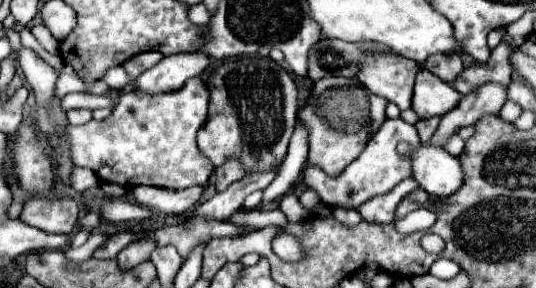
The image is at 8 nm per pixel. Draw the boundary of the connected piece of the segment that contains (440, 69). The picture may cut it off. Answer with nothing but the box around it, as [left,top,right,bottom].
[423,53,463,83]

